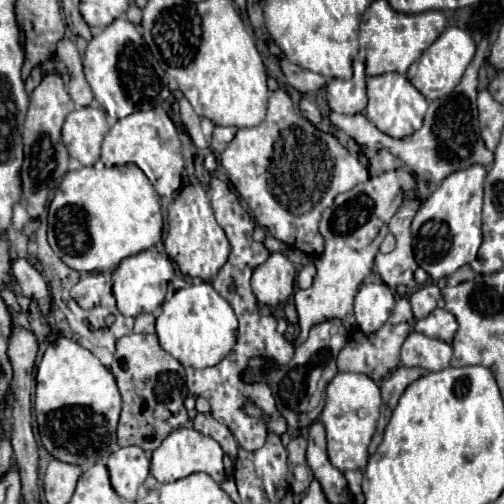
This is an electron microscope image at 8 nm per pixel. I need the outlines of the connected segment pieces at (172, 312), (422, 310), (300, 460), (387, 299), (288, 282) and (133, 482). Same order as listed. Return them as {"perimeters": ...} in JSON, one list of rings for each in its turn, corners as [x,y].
{"perimeters":[[[[209,282],[201,284],[191,284],[187,288],[181,288],[173,294],[171,300],[163,304],[163,312],[157,318],[157,336],[165,352],[169,352],[175,360],[179,360],[183,366],[193,366],[193,368],[209,368],[219,364],[235,346],[235,332],[237,332],[237,316],[233,308],[229,306],[227,300],[223,300],[215,288]]],[[[425,284],[415,294],[411,294],[409,302],[413,306],[415,318],[421,320],[423,316],[429,316],[437,308],[439,298],[441,298],[441,290],[435,284]]],[[[303,436],[299,438],[293,438],[287,446],[287,452],[289,452],[289,464],[291,466],[299,466],[303,464],[305,466],[305,450],[307,450],[307,440]]],[[[367,282],[355,296],[355,320],[363,334],[377,332],[389,318],[395,292],[383,282]]],[[[269,254],[269,258],[255,268],[251,276],[253,294],[261,304],[277,306],[279,302],[285,302],[293,296],[295,276],[295,266],[285,254]]],[[[127,446],[113,452],[107,460],[107,468],[113,490],[125,500],[135,500],[139,486],[149,476],[149,460],[139,446]]]]}

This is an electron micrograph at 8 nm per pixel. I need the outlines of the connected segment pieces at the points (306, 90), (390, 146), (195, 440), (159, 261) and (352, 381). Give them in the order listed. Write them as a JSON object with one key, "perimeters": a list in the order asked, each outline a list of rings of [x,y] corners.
{"perimeters":[[[[281,58],[279,66],[281,66],[287,82],[293,88],[297,88],[301,94],[313,94],[313,92],[317,92],[319,88],[323,88],[327,84],[325,76],[321,76],[317,72],[311,72],[311,70],[305,70],[305,68],[289,62],[287,58]]],[[[475,58],[469,66],[467,72],[463,74],[463,80],[457,84],[457,88],[439,100],[429,102],[429,110],[425,114],[423,126],[413,132],[407,138],[395,140],[375,128],[363,114],[353,114],[353,116],[343,116],[337,112],[329,112],[331,124],[347,132],[359,146],[365,146],[369,150],[389,150],[393,156],[401,158],[403,164],[415,172],[417,178],[427,180],[431,184],[439,184],[443,178],[447,178],[451,172],[469,168],[471,164],[481,164],[489,168],[493,164],[493,152],[485,148],[481,134],[479,134],[479,124],[477,124],[477,76],[481,68],[481,58]]],[[[179,428],[179,430],[173,430],[165,440],[163,444],[153,452],[153,458],[151,458],[151,474],[155,476],[157,482],[175,482],[179,478],[185,478],[193,472],[207,472],[215,482],[221,482],[225,480],[225,470],[223,470],[223,450],[221,446],[197,432],[195,428]]],[[[149,248],[135,256],[125,258],[112,275],[112,291],[114,297],[117,298],[119,312],[123,316],[133,316],[133,318],[143,312],[153,312],[155,308],[163,304],[171,278],[173,278],[173,264],[157,248]]],[[[337,374],[331,384],[327,386],[327,404],[319,416],[327,430],[327,454],[335,468],[341,472],[345,470],[363,470],[369,458],[369,442],[375,434],[377,420],[381,408],[381,394],[379,386],[365,374]]]]}

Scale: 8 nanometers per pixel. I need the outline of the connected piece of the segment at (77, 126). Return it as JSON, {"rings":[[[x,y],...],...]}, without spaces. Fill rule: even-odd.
{"rings":[[[77,108],[63,124],[63,144],[69,156],[83,166],[93,166],[99,160],[101,142],[107,132],[107,114],[103,108]]]}

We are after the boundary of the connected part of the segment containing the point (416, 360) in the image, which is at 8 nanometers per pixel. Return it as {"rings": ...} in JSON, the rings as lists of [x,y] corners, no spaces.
{"rings":[[[411,332],[401,348],[403,366],[421,366],[429,372],[439,372],[449,366],[453,350],[447,342],[429,338],[419,332]]]}

